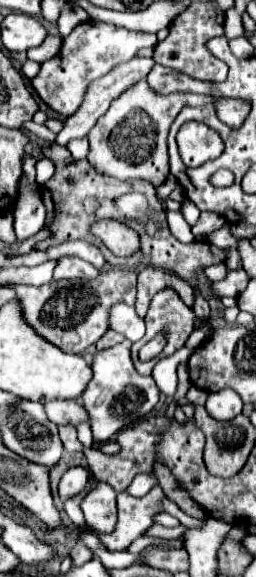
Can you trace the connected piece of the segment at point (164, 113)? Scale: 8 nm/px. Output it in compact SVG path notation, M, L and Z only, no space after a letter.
M138 81L130 89L122 93L122 97L114 99L110 109L96 121L96 125L88 133L90 143L108 143L110 161L106 169L114 169L110 175L118 179L146 179L154 187L166 181L168 169L168 149L166 137L168 129L174 123L176 115L184 107L200 107L202 95L196 93L170 93L160 95L146 81Z

